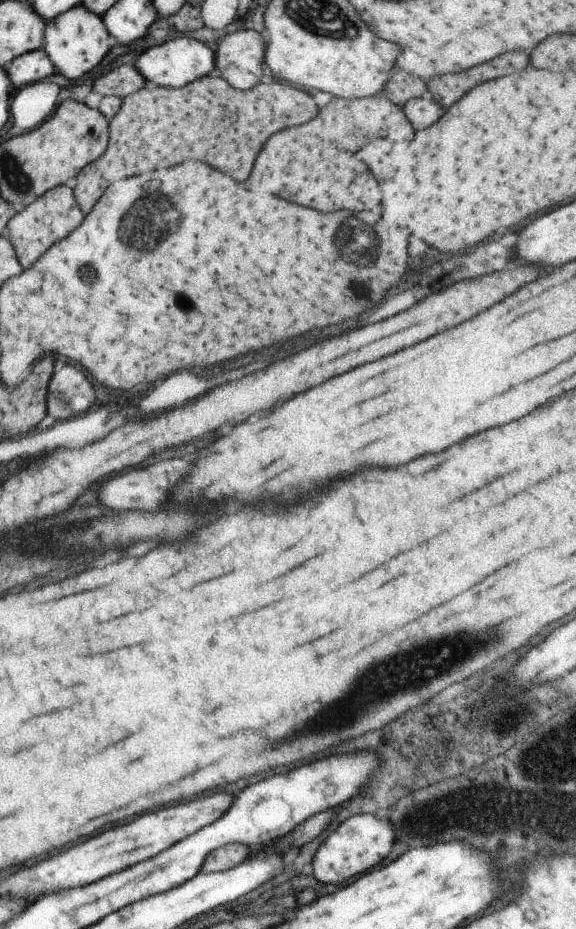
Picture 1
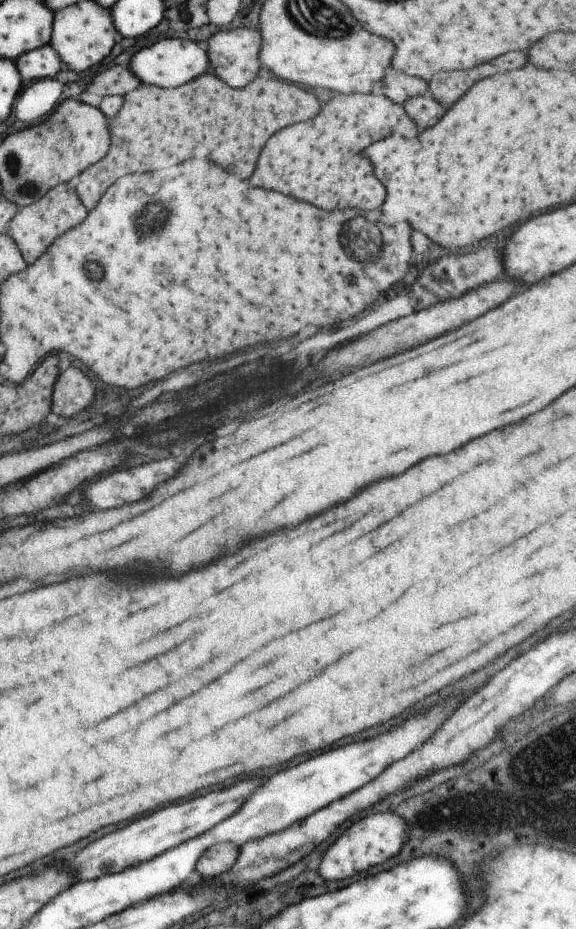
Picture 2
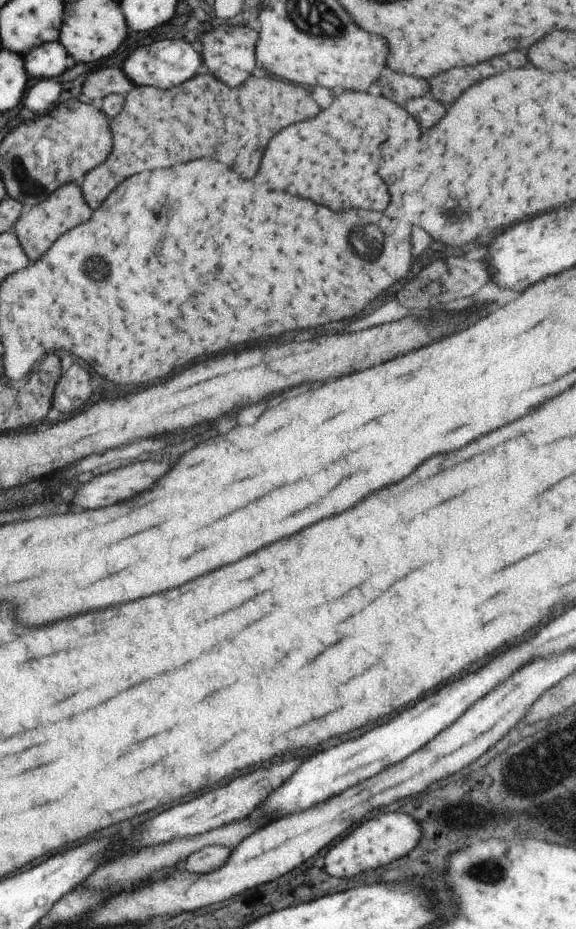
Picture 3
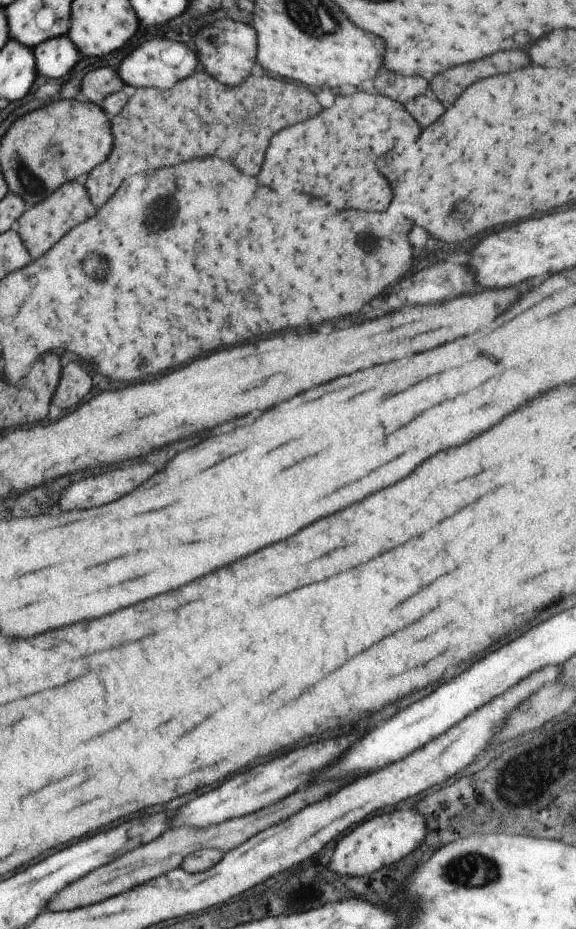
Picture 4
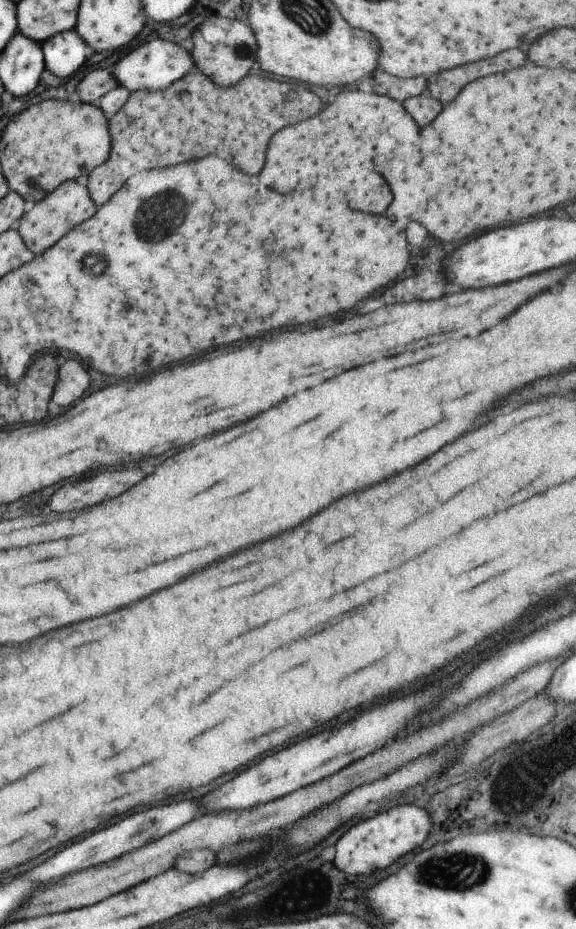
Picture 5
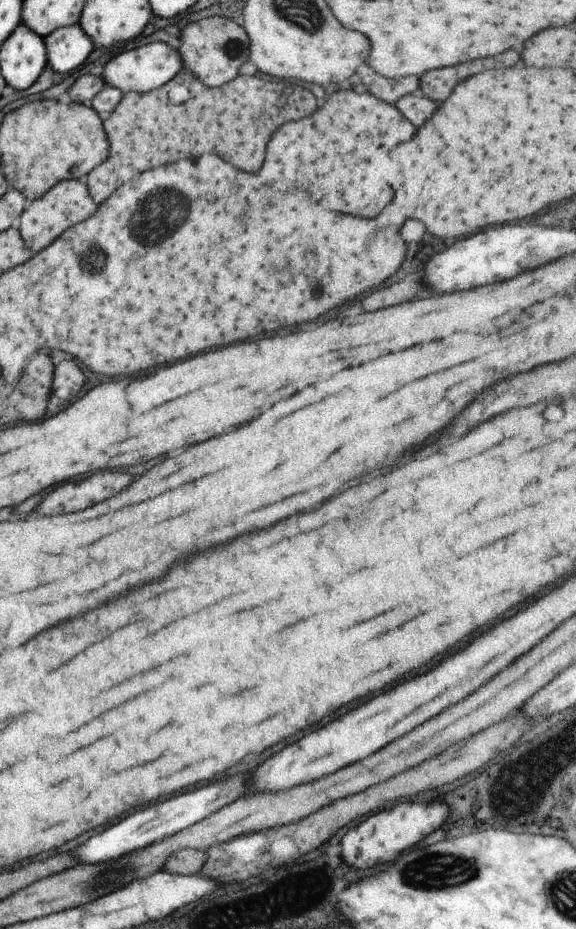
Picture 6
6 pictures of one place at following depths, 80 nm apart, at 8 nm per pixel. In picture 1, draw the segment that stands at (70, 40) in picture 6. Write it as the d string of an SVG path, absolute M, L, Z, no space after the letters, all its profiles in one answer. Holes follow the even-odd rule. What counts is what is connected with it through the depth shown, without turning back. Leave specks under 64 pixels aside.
M44 49L21 54L6 67L6 70L15 90L56 73L55 66Z

